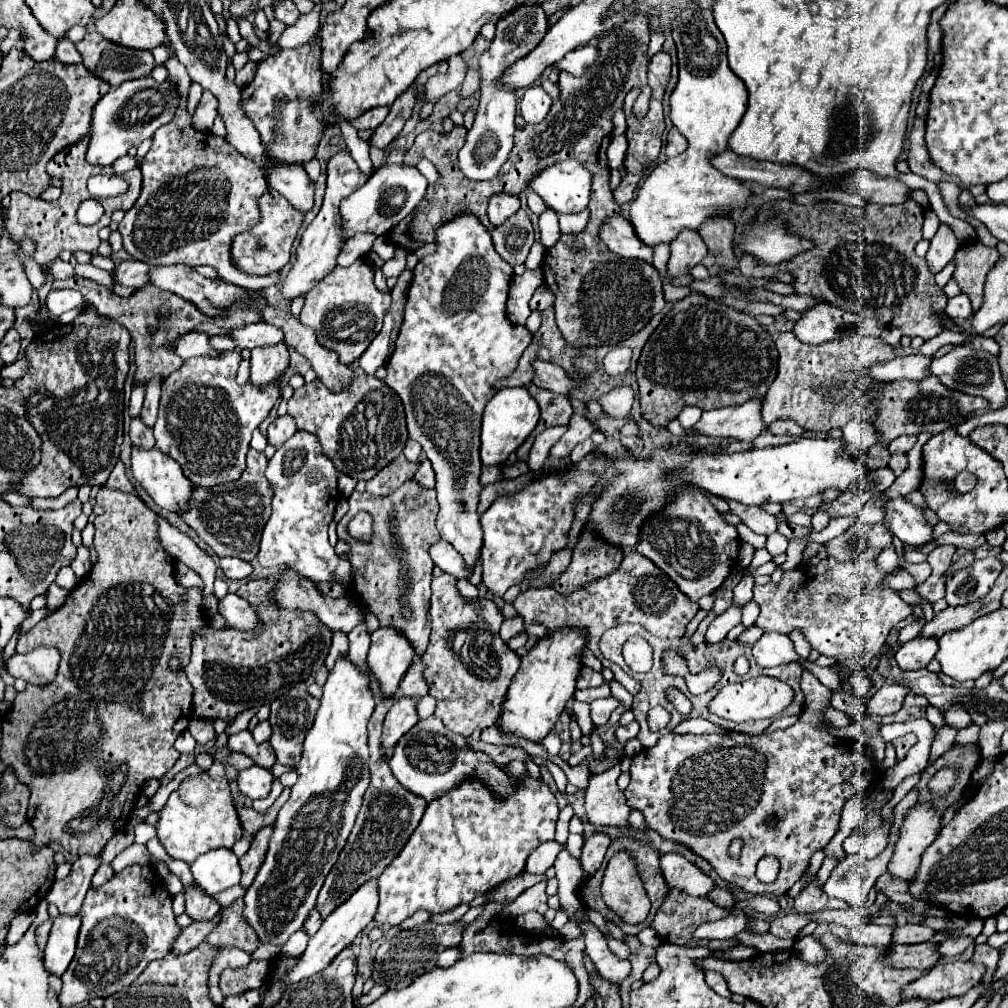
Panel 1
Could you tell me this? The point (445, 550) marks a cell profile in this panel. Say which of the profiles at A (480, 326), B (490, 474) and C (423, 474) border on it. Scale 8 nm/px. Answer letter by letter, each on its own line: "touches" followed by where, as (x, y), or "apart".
A: touches (457, 552)
B: apart
C: apart

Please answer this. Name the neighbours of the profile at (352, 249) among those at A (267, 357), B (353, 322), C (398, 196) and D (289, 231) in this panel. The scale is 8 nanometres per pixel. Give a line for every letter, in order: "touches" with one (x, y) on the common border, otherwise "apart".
A: apart
B: touches (351, 264)
C: touches (362, 232)
D: apart

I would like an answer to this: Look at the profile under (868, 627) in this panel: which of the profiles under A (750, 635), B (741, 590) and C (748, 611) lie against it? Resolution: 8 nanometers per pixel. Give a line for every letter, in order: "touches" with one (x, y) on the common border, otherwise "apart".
A: touches (760, 627)
B: touches (752, 591)
C: touches (759, 610)

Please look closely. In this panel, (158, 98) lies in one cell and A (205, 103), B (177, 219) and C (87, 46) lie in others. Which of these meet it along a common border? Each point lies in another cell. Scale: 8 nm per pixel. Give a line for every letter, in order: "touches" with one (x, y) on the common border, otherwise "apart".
A: apart
B: touches (177, 107)
C: touches (130, 80)

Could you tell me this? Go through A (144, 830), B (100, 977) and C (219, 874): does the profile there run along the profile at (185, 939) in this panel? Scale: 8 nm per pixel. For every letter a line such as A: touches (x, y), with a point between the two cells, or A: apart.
A: apart
B: touches (174, 940)
C: apart

